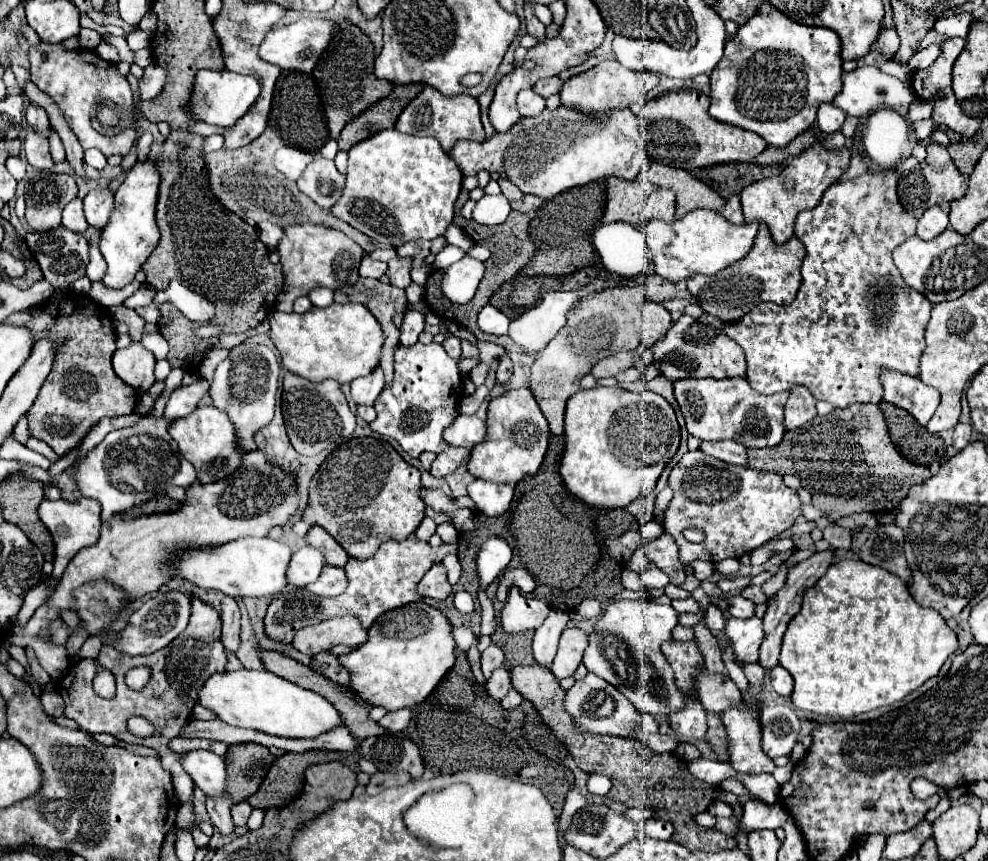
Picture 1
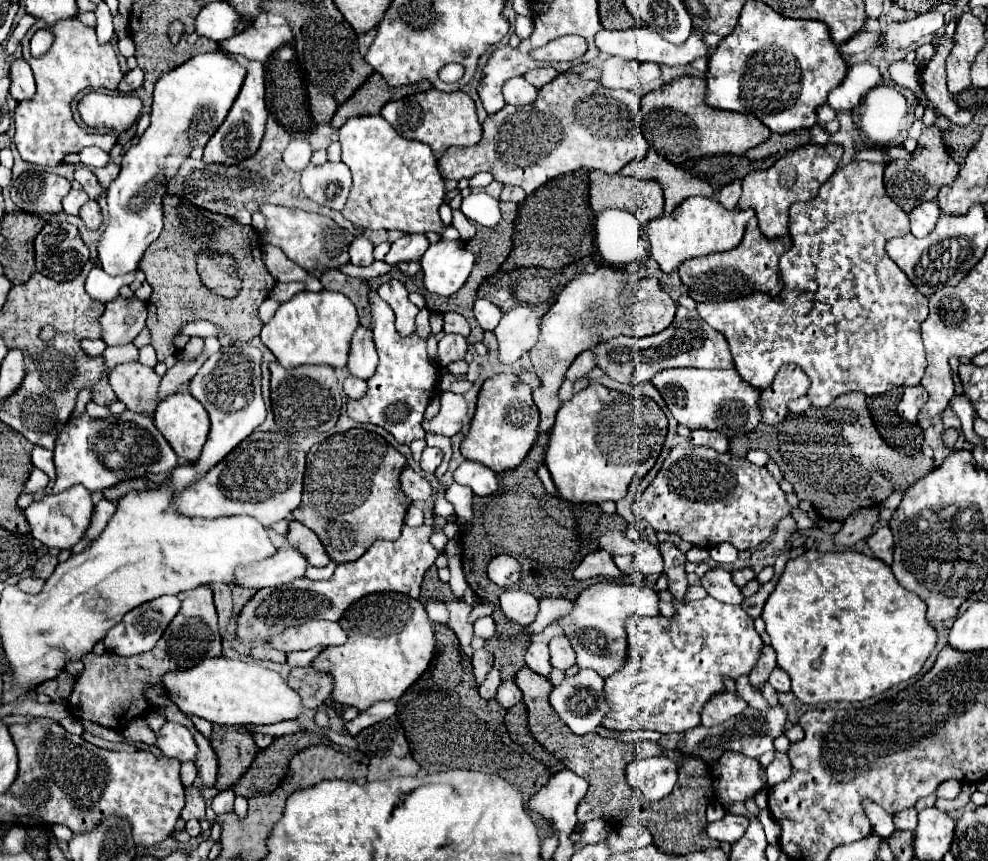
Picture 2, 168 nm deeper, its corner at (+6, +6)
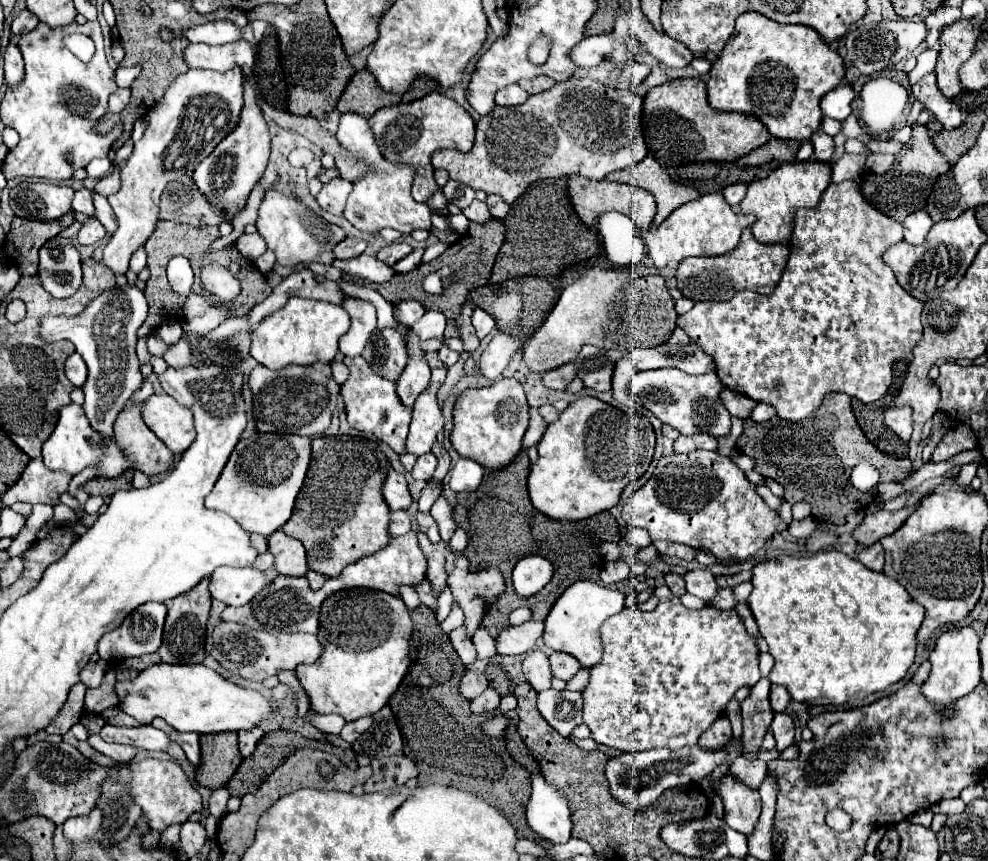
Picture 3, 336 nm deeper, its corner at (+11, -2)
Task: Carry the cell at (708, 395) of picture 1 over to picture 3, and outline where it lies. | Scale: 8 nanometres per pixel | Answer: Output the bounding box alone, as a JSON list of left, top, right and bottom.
[629,368,731,438]

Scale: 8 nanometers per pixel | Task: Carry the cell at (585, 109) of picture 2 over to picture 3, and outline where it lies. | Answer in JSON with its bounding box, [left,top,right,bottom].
[431,78,649,204]

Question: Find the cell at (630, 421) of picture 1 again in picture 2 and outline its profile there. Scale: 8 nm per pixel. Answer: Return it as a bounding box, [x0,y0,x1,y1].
[546,384,668,502]

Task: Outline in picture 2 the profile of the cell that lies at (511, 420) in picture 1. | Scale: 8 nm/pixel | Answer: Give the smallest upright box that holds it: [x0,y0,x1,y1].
[460,374,540,472]

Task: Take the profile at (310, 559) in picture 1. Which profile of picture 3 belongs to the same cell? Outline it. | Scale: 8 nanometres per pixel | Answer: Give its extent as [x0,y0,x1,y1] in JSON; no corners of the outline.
[209,566,269,606]

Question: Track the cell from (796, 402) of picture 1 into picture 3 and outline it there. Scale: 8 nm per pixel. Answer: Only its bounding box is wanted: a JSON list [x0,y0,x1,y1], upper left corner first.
[721,390,757,418]

